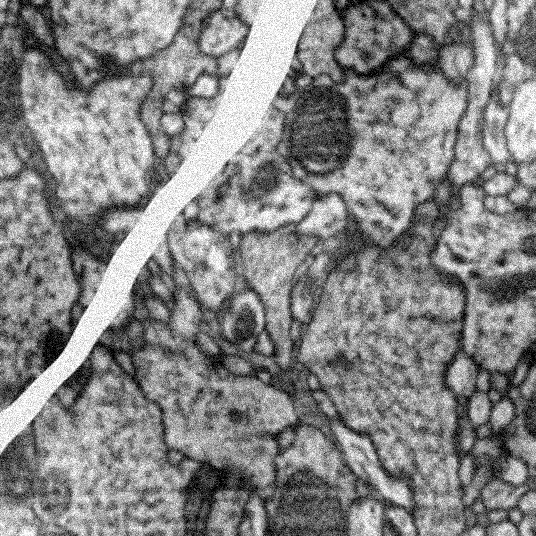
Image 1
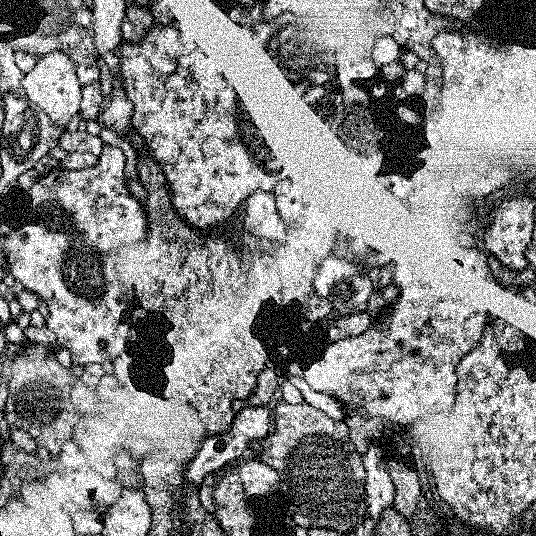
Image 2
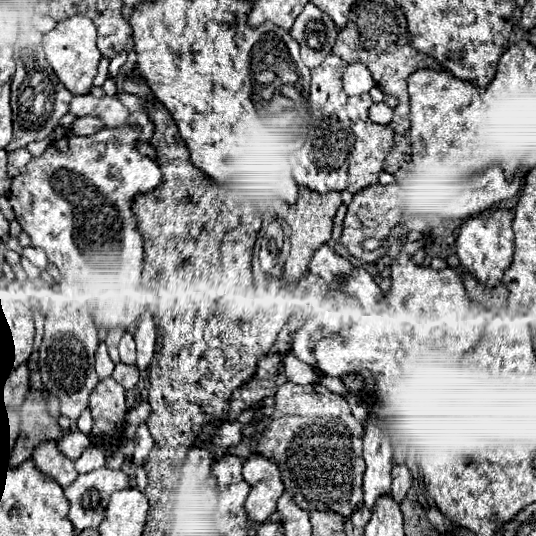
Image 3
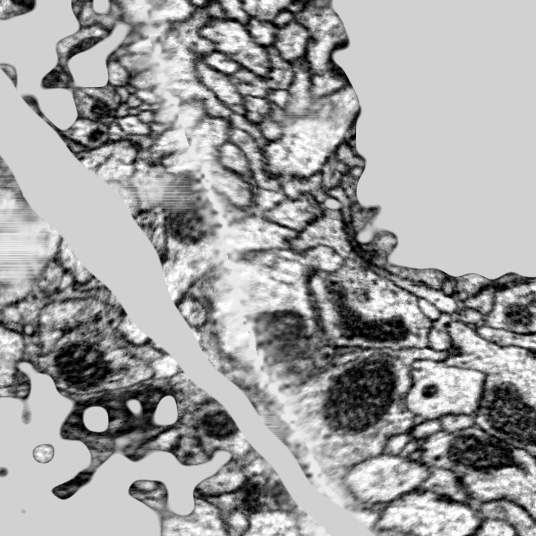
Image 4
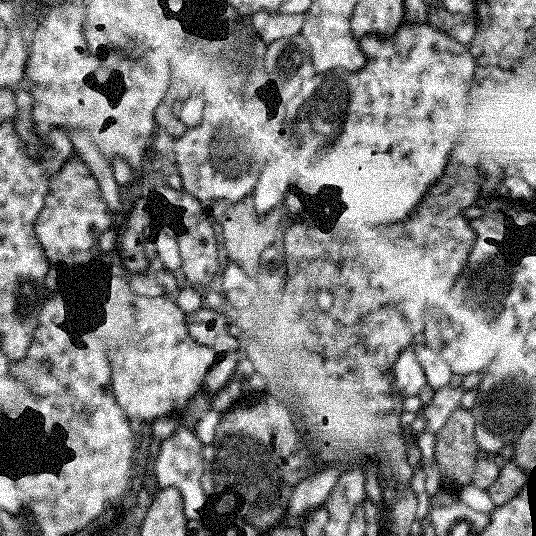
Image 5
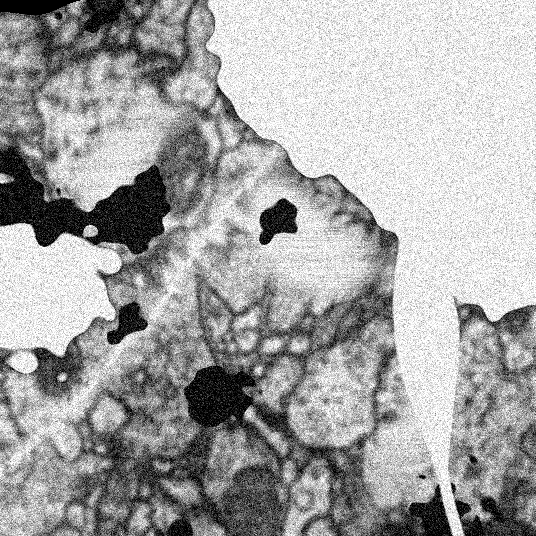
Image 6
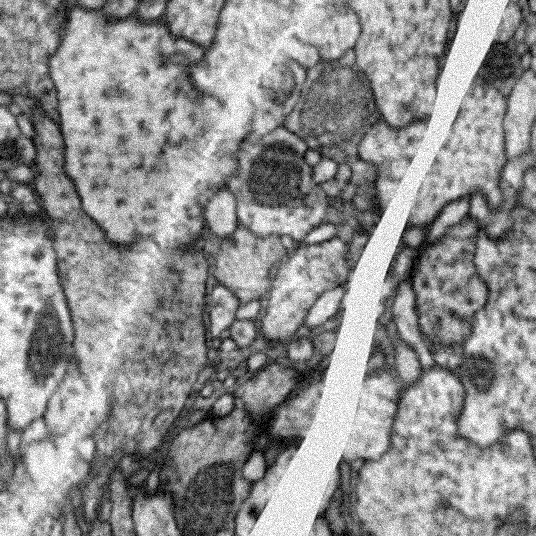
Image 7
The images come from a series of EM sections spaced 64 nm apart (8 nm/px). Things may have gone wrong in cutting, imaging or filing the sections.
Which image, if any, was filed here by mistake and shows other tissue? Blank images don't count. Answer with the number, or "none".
4

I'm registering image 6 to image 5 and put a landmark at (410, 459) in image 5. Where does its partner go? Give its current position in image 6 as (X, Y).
(99, 488)

